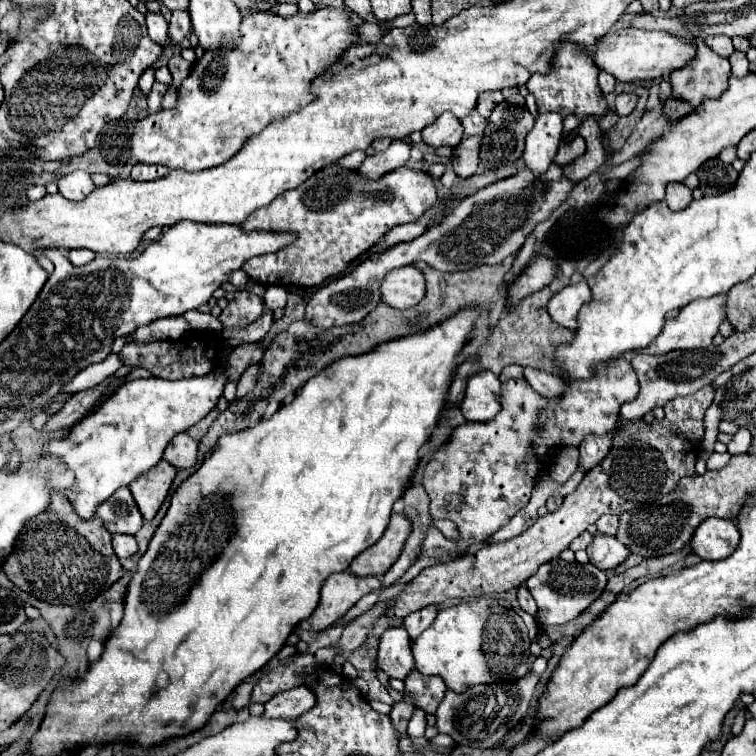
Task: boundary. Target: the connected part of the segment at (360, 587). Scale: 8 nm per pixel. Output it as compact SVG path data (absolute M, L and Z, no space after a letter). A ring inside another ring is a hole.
M349 570L331 574L321 586L317 610L311 614L311 618L307 618L307 630L325 630L333 626L359 598L379 588L381 580L377 576L359 578Z

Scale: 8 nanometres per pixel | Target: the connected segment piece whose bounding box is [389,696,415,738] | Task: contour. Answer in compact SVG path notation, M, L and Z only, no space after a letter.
M405 696L401 702L397 702L397 704L393 706L393 710L391 710L389 716L391 716L391 720L393 720L397 738L401 738L401 736L407 732L407 722L409 722L413 710L415 710L415 706L407 700L407 696Z

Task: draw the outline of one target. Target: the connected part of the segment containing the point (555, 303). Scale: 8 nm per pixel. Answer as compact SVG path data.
M581 280L579 284L569 284L561 292L557 292L549 300L547 312L549 312L551 320L555 320L555 324L575 332L577 314L579 314L581 306L589 304L589 302L591 302L591 290L589 290L587 282Z

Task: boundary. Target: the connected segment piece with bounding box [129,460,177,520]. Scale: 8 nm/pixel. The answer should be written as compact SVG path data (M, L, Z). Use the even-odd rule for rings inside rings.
M159 460L155 464L155 468L151 468L147 474L135 478L129 484L129 490L145 520L153 520L153 516L161 508L175 474L177 474L177 470L169 462Z

